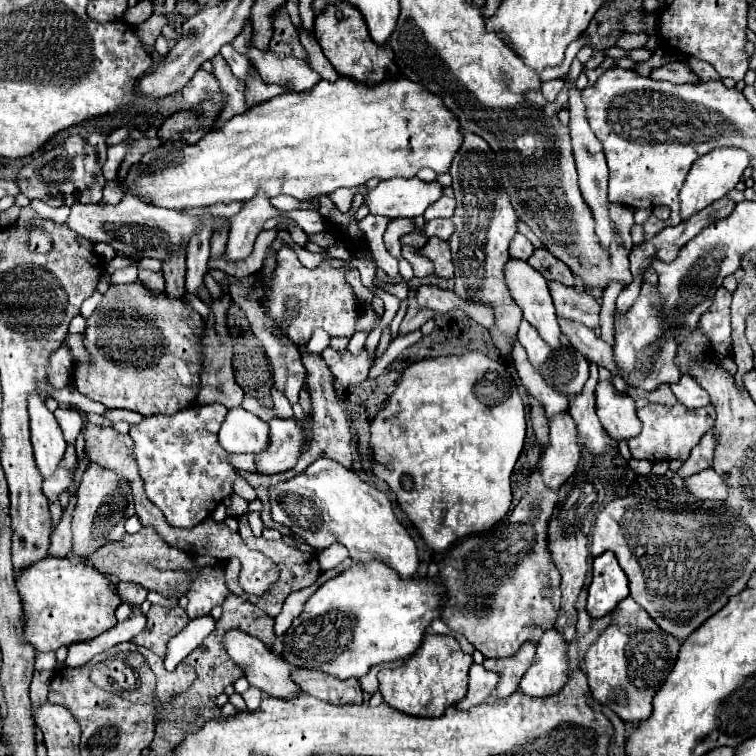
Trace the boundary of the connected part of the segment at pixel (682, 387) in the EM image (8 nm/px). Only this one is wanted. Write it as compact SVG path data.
M682 374L682 378L676 384L670 384L670 390L686 408L702 408L710 404L708 394L688 374Z

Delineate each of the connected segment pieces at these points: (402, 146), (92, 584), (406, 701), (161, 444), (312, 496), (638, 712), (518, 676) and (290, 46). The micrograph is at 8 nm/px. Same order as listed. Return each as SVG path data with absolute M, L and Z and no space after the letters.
M340 76L334 84L332 82L318 82L314 88L310 88L310 92L286 92L282 96L276 96L268 102L262 102L250 110L246 110L240 116L234 116L232 120L224 122L222 128L216 128L208 134L204 134L196 144L184 144L184 142L166 142L164 146L158 146L154 150L150 150L148 154L142 156L142 160L138 164L134 164L130 168L128 178L122 182L124 190L126 186L134 192L134 196L142 198L144 202L152 202L156 206L164 206L164 208L172 208L172 210L182 210L182 208L204 208L204 206L212 206L218 202L246 202L250 200L258 188L262 188L270 198L278 196L278 194L288 194L294 196L296 200L312 200L314 196L322 196L322 194L332 194L336 188L356 188L360 184L366 184L370 178L378 176L382 180L388 178L412 178L416 176L416 172L420 168L432 168L436 174L444 174L450 168L450 162L454 158L454 152L462 146L462 130L460 130L460 122L454 116L454 112L450 112L450 108L446 108L442 104L442 98L438 94L428 92L426 88L422 88L422 84L414 84L408 78L398 76L398 80L386 80L386 84L378 84L378 88L362 88L362 84L354 84L354 80L346 80L346 76Z
M48 556L32 564L30 568L22 570L20 580L16 580L16 588L24 604L24 640L32 644L36 652L50 652L58 650L60 646L88 642L100 636L102 632L110 630L116 624L114 612L122 604L122 600L118 600L118 592L114 592L114 586L106 576L102 576L96 568L90 568L90 564L70 558Z
M428 634L424 636L422 646L404 662L404 666L394 670L380 670L380 694L388 706L398 712L420 716L420 718L438 718L448 706L458 704L466 696L468 688L468 670L472 666L472 656L460 650L460 644L450 636Z
M220 404L190 406L172 416L158 414L130 426L146 496L162 510L168 524L192 528L212 514L212 500L220 504L232 496L232 482L238 474L228 462L228 452L218 444L218 432L227 412Z
M330 458L312 462L298 476L272 484L268 488L268 502L272 520L290 528L294 536L304 538L308 546L326 550L330 544L340 542L348 548L352 560L380 560L394 568L402 578L416 576L420 564L416 544L394 516L392 502L384 492L362 482L342 464Z
M630 596L616 606L622 612L586 650L586 674L592 696L612 708L624 722L640 722L652 714L652 698L668 678L680 650L680 640L666 634Z
M528 640L526 644L522 644L522 648L514 656L498 658L498 660L494 660L494 658L484 660L484 668L502 674L492 698L508 698L510 694L514 694L518 690L518 684L520 684L524 672L530 668L530 664L534 660L534 654L536 654L536 642Z
M286 8L274 14L274 36L270 40L270 48L274 48L278 56L294 56L294 58L306 60L306 50L298 40L298 30L290 22Z

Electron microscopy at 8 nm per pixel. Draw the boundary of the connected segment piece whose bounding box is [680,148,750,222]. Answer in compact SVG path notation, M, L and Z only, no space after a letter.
M718 148L718 150L708 152L706 156L698 158L694 162L694 166L690 168L690 172L684 180L684 186L682 186L682 198L680 198L682 222L688 220L692 214L700 212L702 208L706 208L708 204L720 200L730 190L734 190L734 186L740 182L740 176L746 170L748 162L750 162L748 152L744 152L740 148Z

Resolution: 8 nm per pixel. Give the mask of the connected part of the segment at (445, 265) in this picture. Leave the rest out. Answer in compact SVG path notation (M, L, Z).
M432 236L428 240L428 244L422 248L422 254L434 262L436 276L440 276L440 278L454 276L454 266L452 266L452 258L450 258L450 244L446 240L438 240L436 236Z

